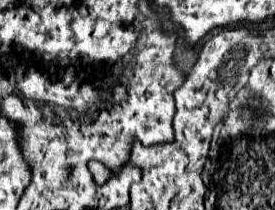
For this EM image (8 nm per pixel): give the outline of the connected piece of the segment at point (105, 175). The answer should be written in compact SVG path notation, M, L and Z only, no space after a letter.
M91 160L91 162L89 162L89 172L93 174L93 180L97 182L97 186L103 186L103 184L113 176L113 170L107 168L107 166L103 166L103 164L97 162L97 160Z

